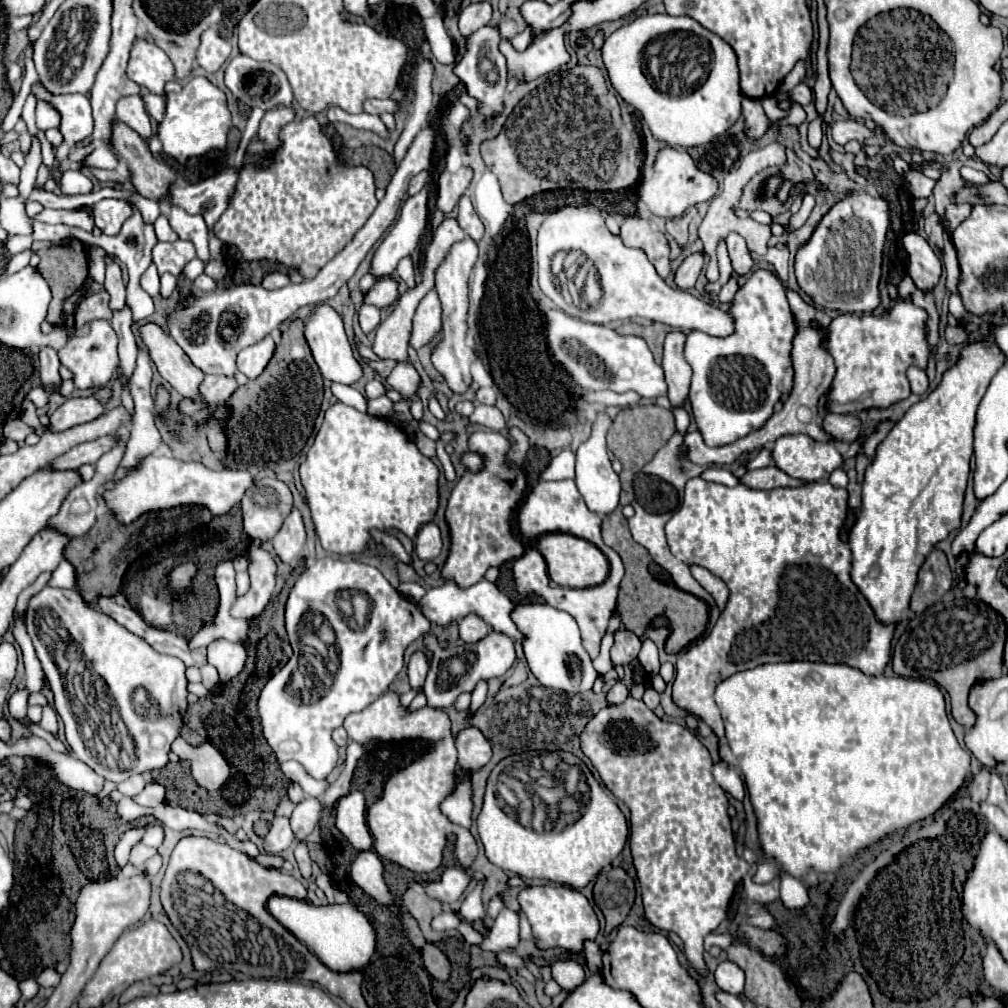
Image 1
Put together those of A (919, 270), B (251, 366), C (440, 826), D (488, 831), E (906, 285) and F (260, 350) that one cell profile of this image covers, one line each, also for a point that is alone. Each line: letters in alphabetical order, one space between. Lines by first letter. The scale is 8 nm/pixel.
A
B F
C
D
E

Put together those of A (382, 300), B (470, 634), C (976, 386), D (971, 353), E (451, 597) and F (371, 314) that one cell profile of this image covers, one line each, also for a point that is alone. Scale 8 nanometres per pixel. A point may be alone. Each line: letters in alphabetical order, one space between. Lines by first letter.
A
B
C D
E
F

